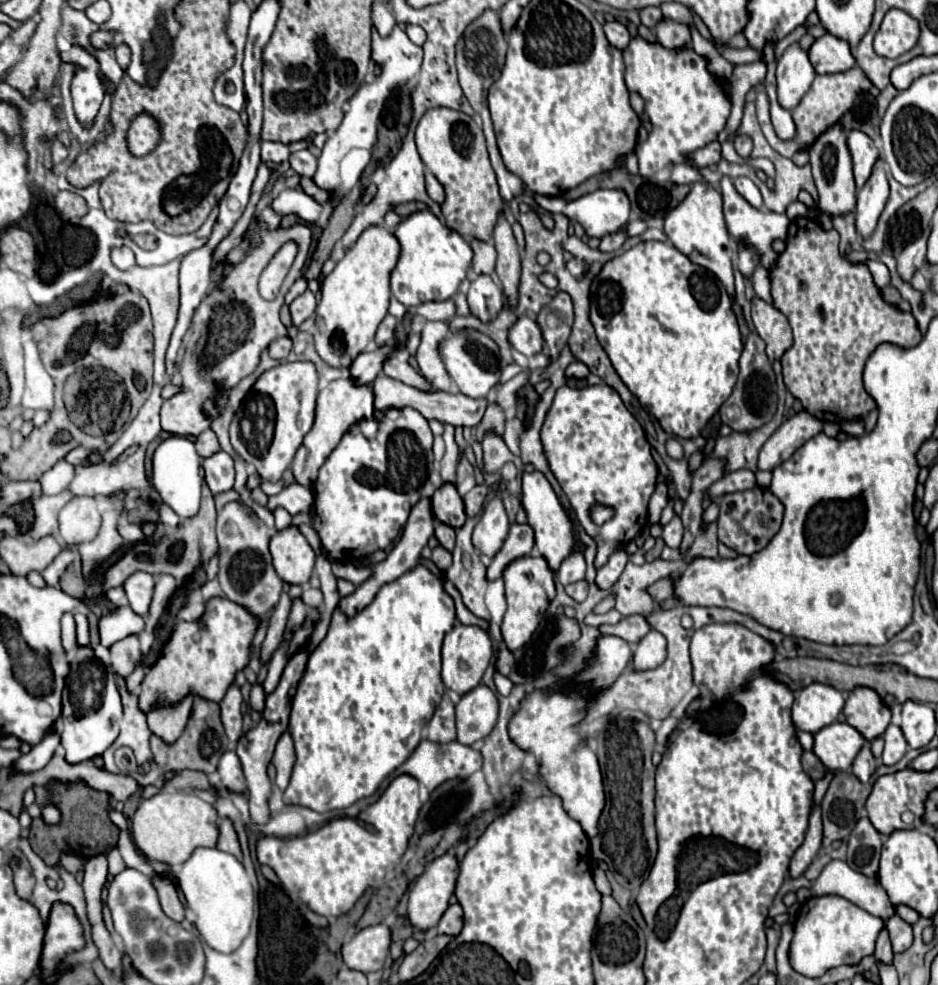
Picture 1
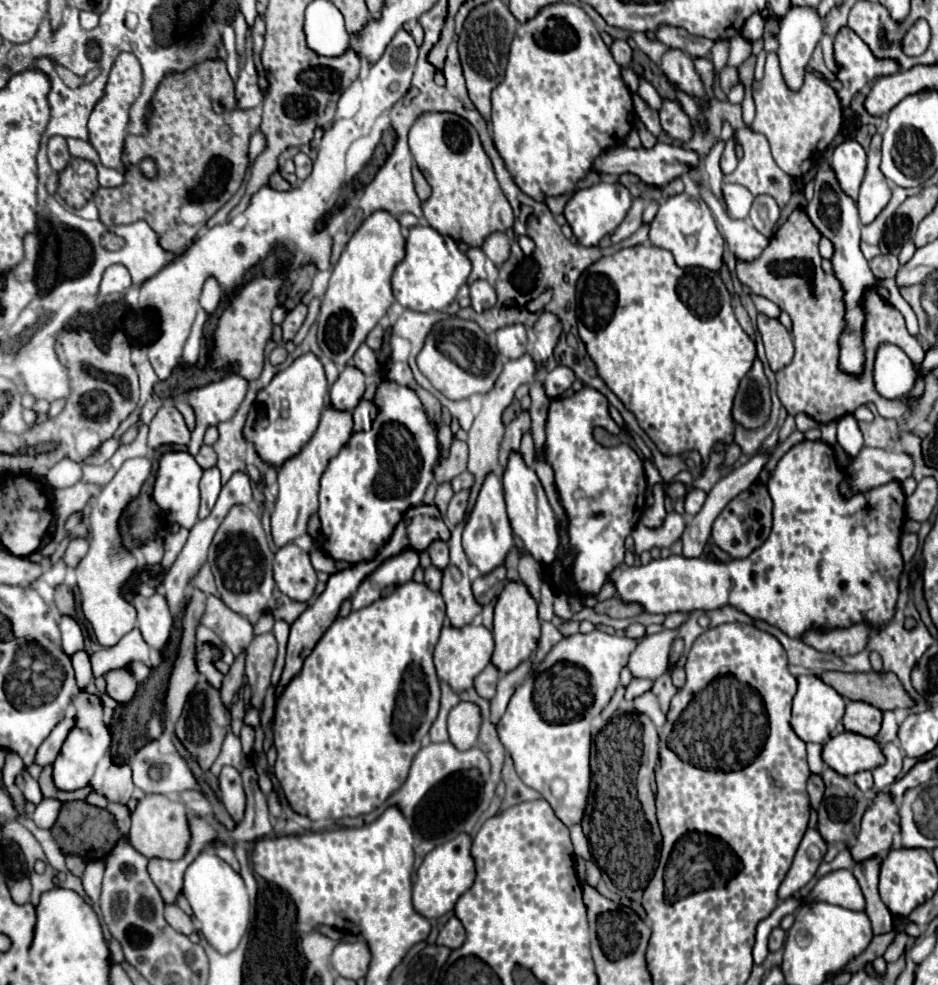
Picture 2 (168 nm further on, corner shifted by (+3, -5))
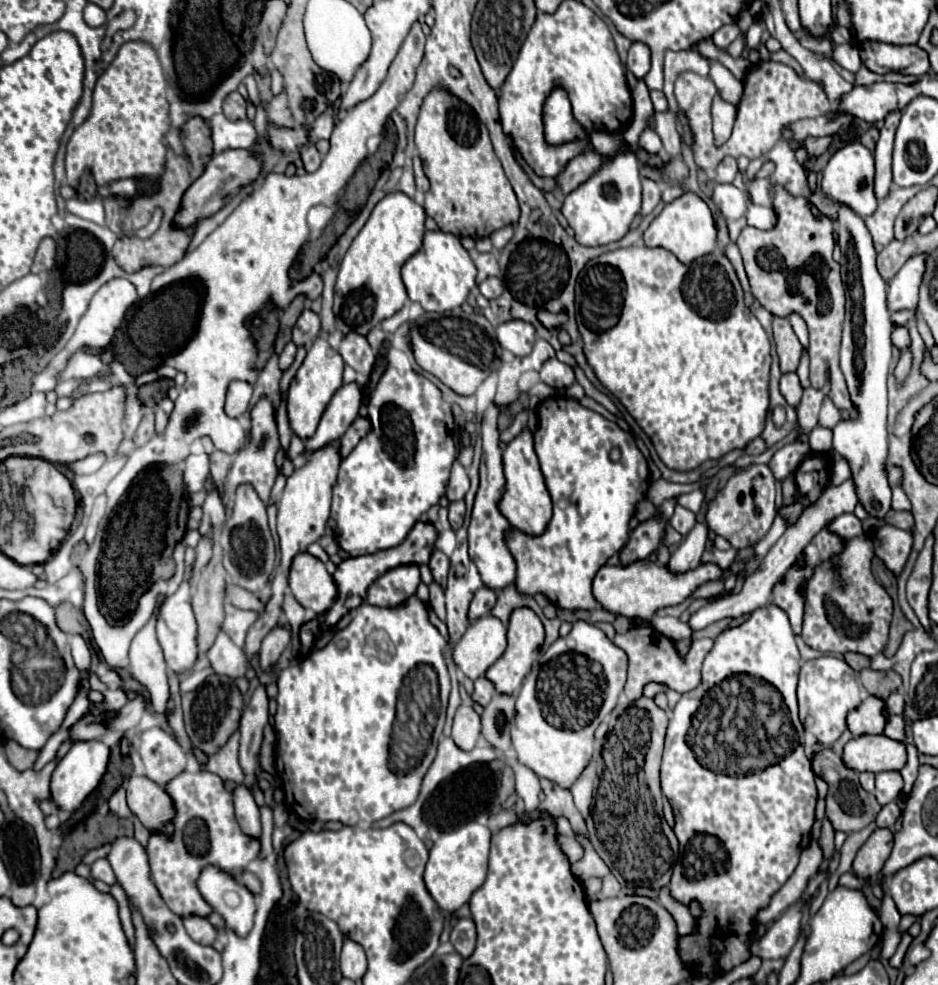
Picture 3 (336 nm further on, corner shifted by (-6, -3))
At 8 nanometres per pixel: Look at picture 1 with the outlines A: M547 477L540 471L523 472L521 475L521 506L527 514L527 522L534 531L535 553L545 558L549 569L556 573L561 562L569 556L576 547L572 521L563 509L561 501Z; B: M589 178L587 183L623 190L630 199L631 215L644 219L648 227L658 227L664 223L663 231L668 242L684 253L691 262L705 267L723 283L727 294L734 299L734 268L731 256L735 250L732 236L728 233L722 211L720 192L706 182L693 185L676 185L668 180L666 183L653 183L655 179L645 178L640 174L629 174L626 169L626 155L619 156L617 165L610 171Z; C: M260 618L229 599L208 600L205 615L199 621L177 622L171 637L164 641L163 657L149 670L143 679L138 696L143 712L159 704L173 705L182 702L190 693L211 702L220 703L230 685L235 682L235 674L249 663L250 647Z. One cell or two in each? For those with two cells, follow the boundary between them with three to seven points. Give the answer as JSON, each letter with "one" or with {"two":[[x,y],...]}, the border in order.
{"A":"one","B":{"two":[[692,185],[682,200],[664,215],[664,222]]},"C":"one"}

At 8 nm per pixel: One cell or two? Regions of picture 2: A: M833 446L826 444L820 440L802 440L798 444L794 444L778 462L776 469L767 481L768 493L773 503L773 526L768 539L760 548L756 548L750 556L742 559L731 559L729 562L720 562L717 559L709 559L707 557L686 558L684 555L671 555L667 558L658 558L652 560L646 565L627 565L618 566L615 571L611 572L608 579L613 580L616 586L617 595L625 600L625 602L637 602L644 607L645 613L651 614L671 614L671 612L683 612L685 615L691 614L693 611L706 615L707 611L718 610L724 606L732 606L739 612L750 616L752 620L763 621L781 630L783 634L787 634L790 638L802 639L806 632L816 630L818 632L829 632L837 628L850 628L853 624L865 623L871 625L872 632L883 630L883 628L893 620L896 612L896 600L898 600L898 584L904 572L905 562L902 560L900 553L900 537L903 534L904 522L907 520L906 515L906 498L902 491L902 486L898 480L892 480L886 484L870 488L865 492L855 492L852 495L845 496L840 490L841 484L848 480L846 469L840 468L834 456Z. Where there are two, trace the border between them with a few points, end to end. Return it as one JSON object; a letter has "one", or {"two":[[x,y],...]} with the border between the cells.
{"A":"one"}

